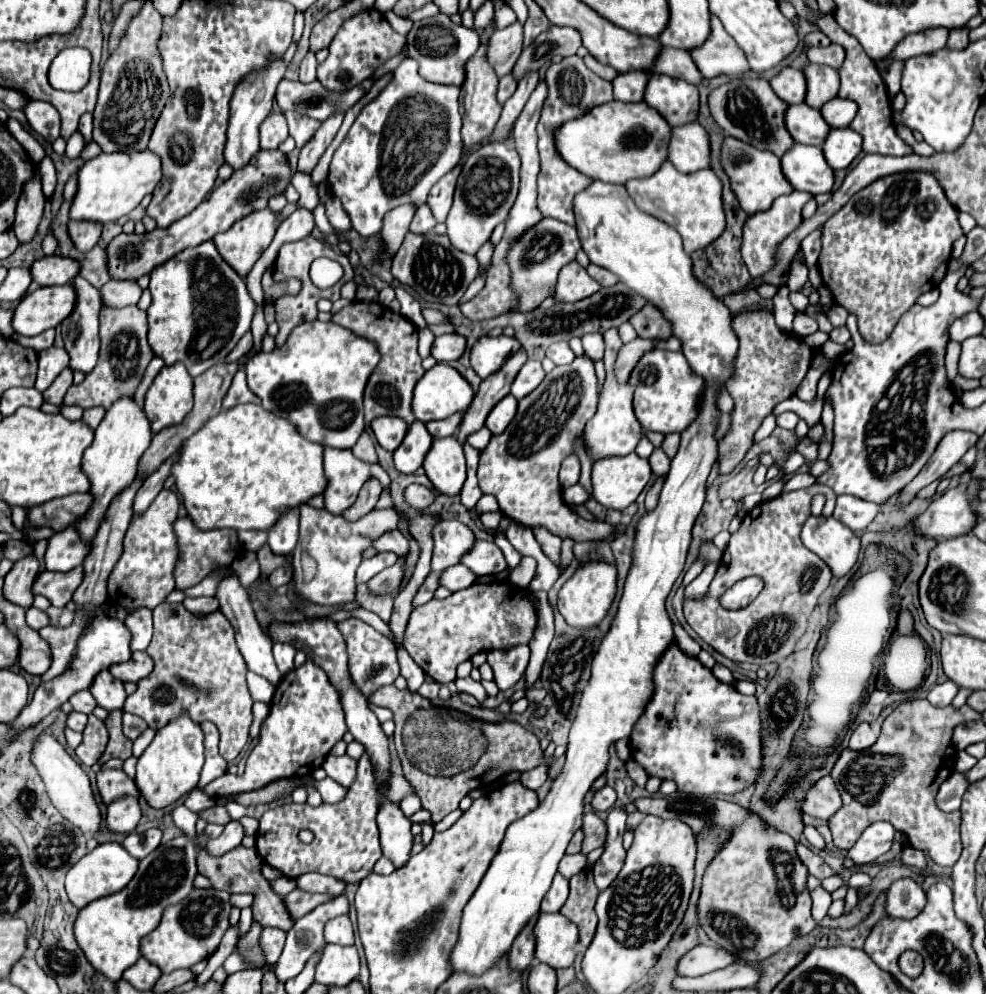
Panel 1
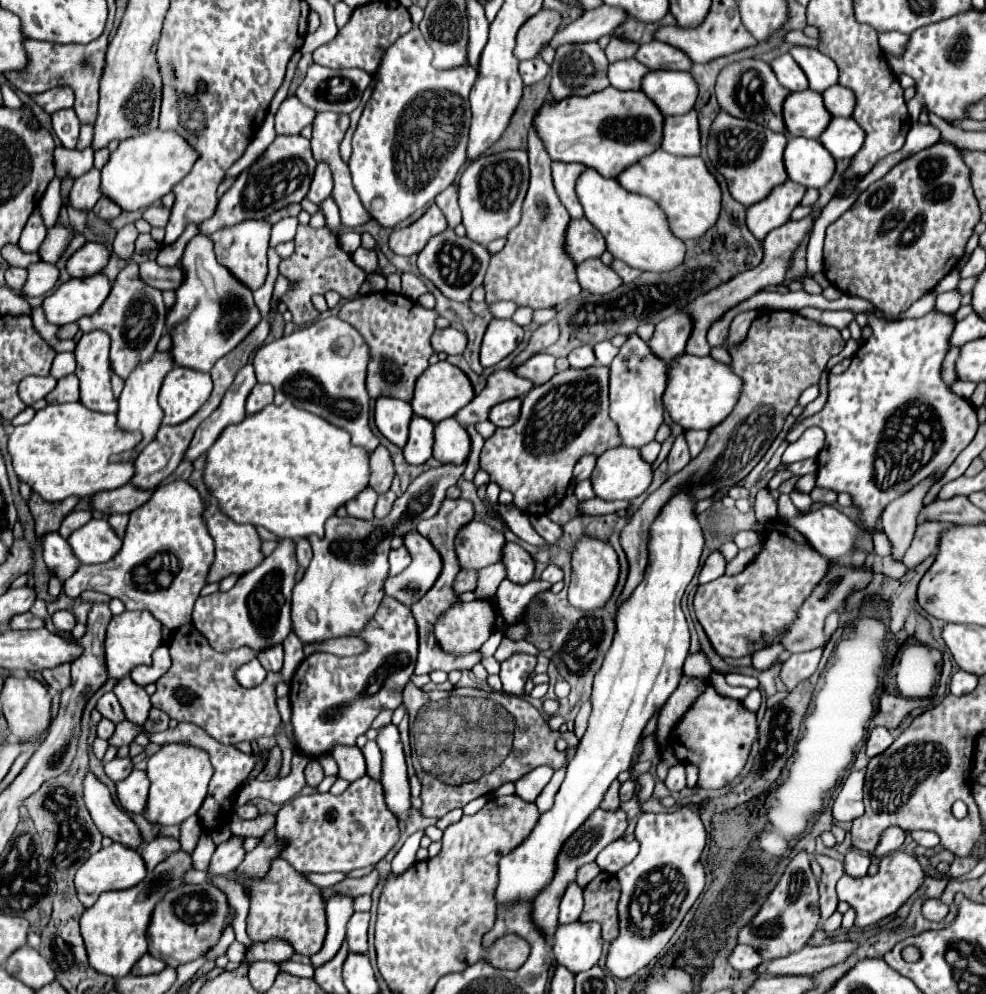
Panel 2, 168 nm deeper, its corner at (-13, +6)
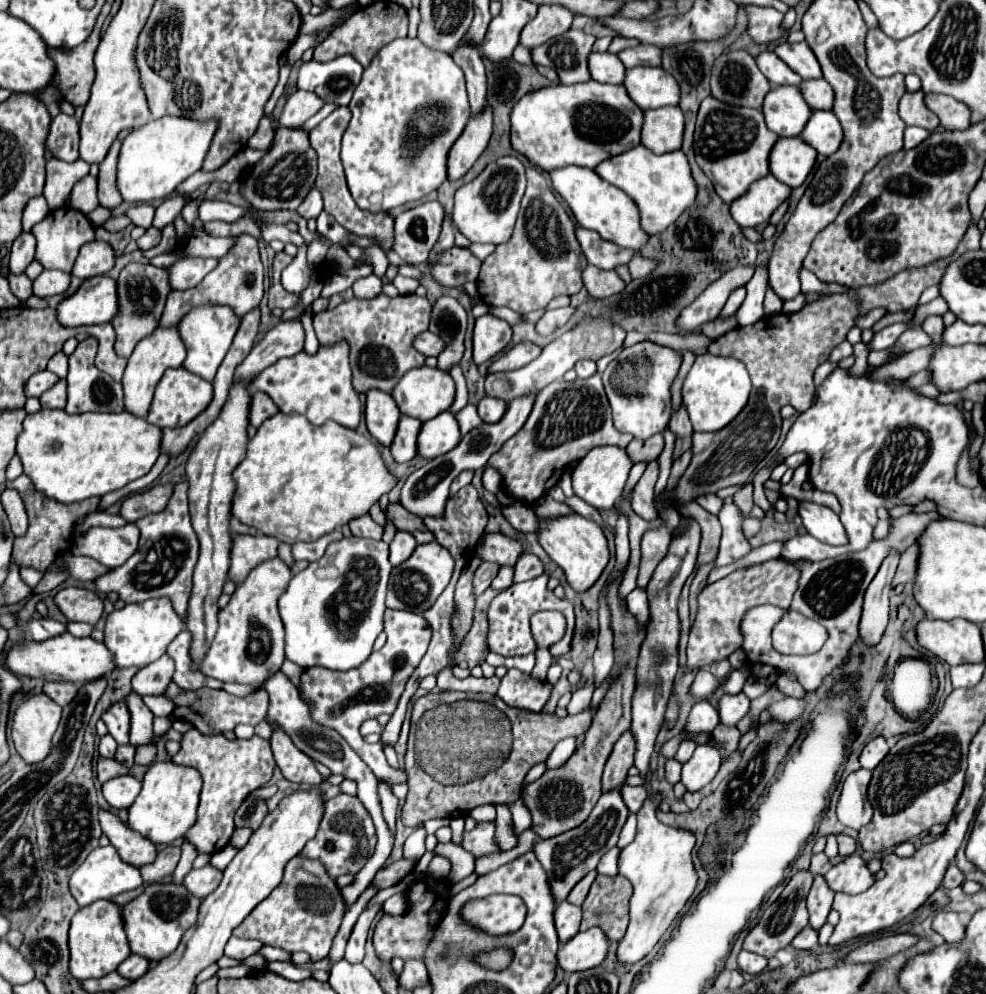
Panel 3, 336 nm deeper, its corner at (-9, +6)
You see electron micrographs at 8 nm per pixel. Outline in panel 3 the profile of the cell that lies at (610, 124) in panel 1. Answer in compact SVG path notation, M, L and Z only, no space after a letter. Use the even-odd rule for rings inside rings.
M576 83L548 85L530 91L512 107L510 141L514 151L524 155L542 171L560 169L566 165L596 167L608 157L614 157L640 143L642 109L636 107L622 85Z

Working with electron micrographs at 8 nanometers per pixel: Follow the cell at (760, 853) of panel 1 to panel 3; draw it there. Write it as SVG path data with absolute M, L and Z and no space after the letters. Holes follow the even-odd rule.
M800 871L800 873L796 873L796 875L788 881L788 885L784 887L784 891L782 891L782 895L778 897L778 901L772 903L772 905L764 911L762 919L758 921L758 925L746 935L746 939L744 939L744 949L746 949L746 951L758 953L758 955L764 955L764 957L770 959L778 949L784 949L784 947L790 945L790 941L808 925L806 895L808 895L808 891L810 891L810 887L812 887L812 881L814 881L814 877L810 875L810 871Z

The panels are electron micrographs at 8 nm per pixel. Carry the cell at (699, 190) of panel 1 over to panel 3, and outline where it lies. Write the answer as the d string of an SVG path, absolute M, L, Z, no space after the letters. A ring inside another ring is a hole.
M638 145L638 147L632 147L630 151L614 155L612 159L606 159L594 171L604 181L612 183L614 187L622 189L630 199L634 199L640 211L640 225L650 235L664 231L696 199L696 183L690 173L688 159L682 151L656 155L644 145Z

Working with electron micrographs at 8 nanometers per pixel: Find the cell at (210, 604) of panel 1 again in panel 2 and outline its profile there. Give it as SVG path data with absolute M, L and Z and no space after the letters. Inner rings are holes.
M282 539L272 555L268 555L258 567L244 573L228 593L212 593L196 599L192 621L200 633L206 635L216 651L228 651L248 645L254 651L282 643L292 631L290 621L290 597L296 575L296 539Z

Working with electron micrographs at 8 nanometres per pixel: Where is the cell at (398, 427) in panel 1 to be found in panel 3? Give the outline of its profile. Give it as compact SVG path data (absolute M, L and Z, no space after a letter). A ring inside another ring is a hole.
M380 389L368 391L364 415L366 415L366 427L370 435L378 443L390 445L398 427L398 419L400 419L400 409L396 407L392 395Z

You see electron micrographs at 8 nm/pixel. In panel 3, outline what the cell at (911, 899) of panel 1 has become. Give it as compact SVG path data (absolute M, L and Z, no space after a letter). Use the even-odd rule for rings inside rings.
M938 911L932 927L934 927L934 931L938 931L944 937L946 943L960 943L960 939L964 939L966 923L960 919L958 913Z

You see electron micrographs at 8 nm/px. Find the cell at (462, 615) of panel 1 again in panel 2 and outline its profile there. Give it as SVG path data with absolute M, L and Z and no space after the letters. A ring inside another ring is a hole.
M476 599L470 603L458 601L448 611L440 613L440 619L434 623L436 643L448 655L468 655L472 651L478 651L496 629L496 613L496 605L490 599Z

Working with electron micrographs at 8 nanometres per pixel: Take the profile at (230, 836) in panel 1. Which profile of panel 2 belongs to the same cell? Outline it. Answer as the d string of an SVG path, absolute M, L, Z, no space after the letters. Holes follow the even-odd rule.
M232 835L228 841L216 847L216 853L210 861L210 875L230 875L242 863L244 855L244 837Z

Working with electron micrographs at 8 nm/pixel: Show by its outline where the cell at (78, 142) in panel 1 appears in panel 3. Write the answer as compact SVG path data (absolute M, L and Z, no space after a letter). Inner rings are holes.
M52 159L46 165L46 187L44 187L44 199L50 203L50 209L62 207L66 195L72 191L74 183L88 175L90 165L82 159L74 163L62 163L58 159Z

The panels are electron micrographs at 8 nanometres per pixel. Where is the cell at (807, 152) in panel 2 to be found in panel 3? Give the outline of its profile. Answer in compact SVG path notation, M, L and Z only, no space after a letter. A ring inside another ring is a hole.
M800 137L778 139L772 149L768 167L770 173L786 183L788 187L798 187L804 183L816 161L816 149L808 147Z

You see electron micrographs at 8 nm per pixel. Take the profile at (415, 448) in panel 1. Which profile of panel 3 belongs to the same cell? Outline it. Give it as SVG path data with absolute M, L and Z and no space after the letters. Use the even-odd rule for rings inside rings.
M404 415L400 417L394 441L390 445L392 457L398 463L406 463L416 455L416 437L418 437L420 427L422 427L422 423L418 419L408 419Z

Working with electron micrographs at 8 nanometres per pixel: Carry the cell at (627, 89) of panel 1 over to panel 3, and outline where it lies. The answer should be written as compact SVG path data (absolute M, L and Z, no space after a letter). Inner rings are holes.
M592 51L590 59L588 59L588 71L590 77L598 83L612 83L612 85L620 85L624 79L624 71L626 67L620 63L620 59L612 53L596 53Z

